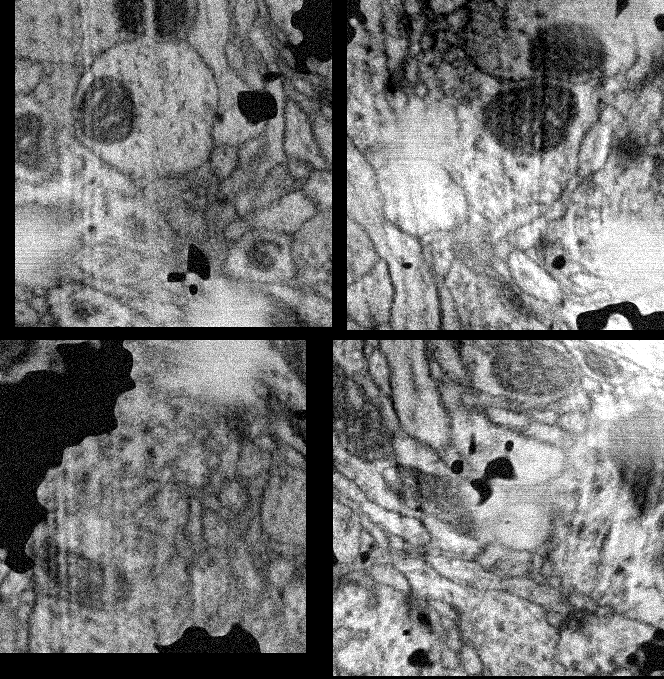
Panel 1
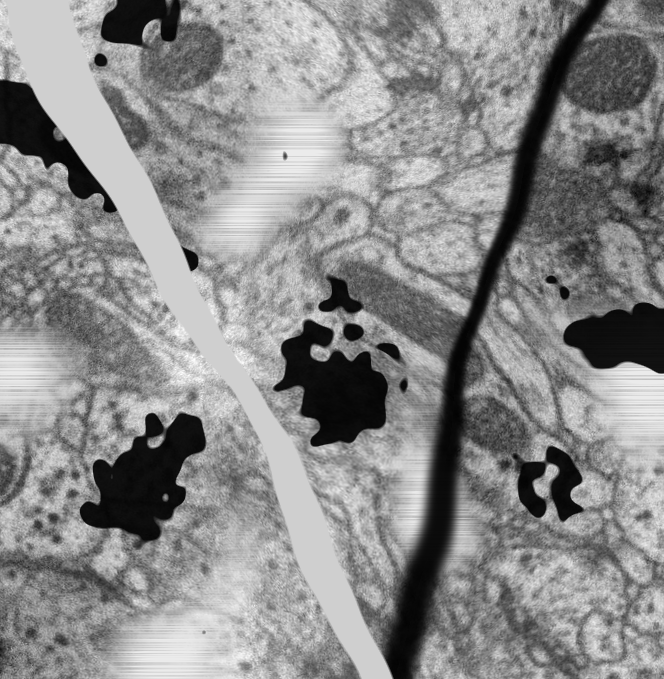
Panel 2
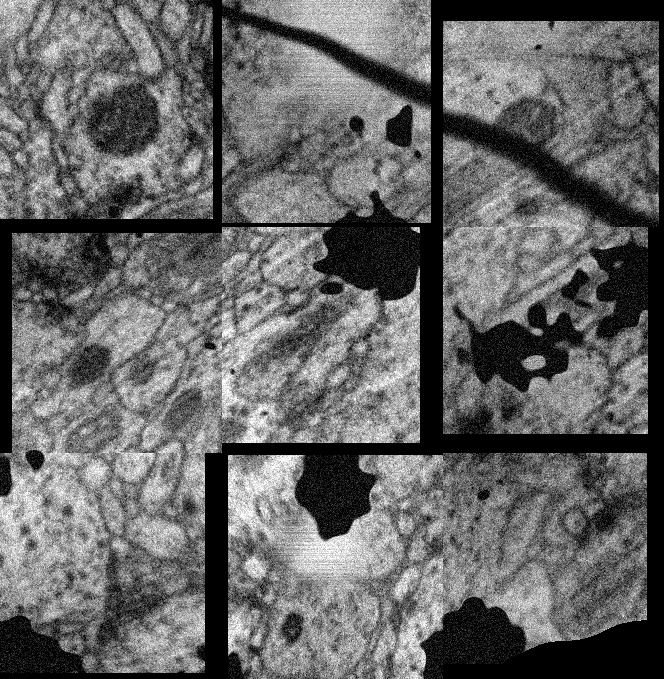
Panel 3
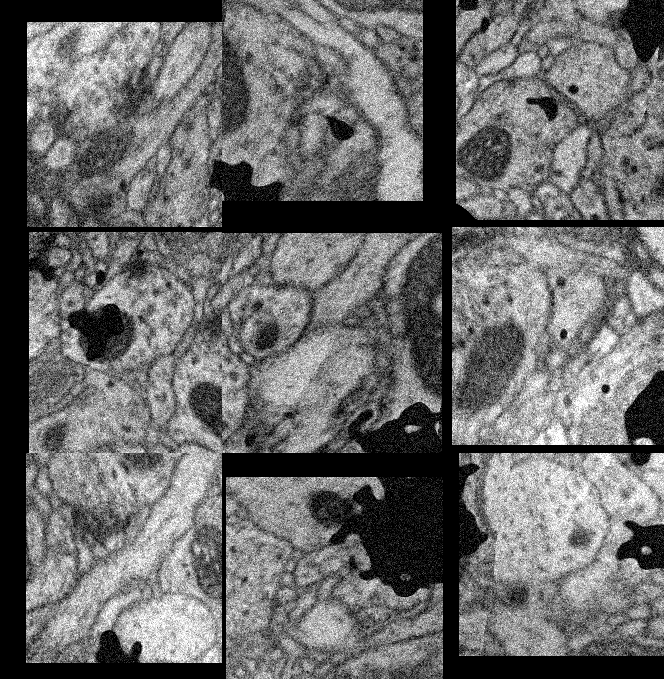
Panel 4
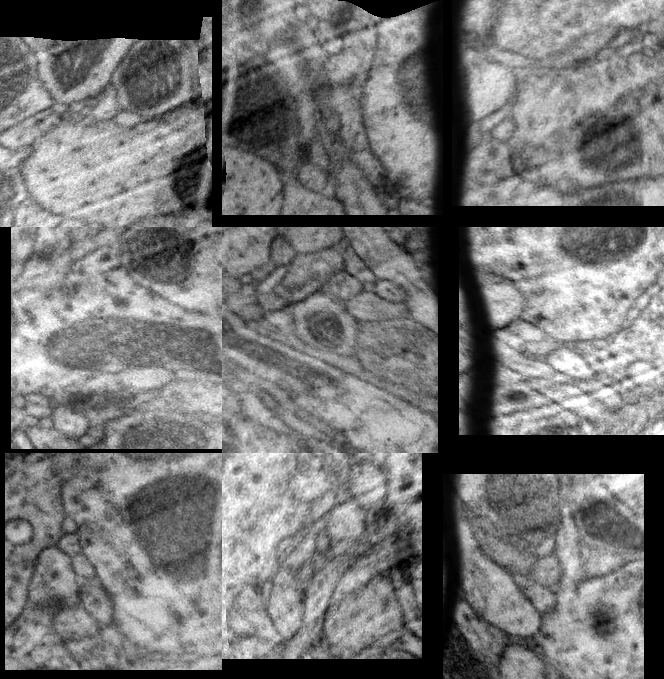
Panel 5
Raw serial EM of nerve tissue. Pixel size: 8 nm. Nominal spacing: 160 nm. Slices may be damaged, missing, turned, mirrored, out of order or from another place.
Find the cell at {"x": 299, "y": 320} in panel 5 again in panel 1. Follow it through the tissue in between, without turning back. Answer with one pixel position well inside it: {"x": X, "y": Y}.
{"x": 262, "y": 256}

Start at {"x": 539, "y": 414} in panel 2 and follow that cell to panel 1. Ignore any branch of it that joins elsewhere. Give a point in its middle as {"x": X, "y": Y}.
{"x": 416, "y": 318}

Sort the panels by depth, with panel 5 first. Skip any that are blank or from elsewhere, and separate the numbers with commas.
5, 1, 2, 3, 4

